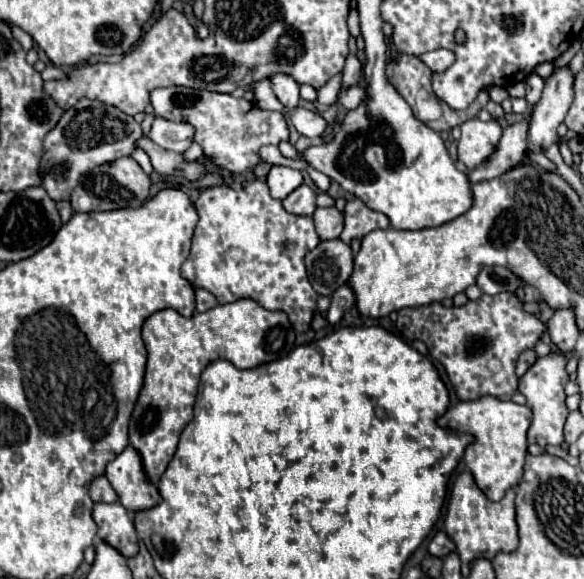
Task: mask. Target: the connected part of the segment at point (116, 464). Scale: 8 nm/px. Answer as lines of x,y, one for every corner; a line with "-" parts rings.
126,446
112,462
106,464
106,478
118,494
118,502
130,512
146,510
158,504
160,494
144,472
142,456
134,446

